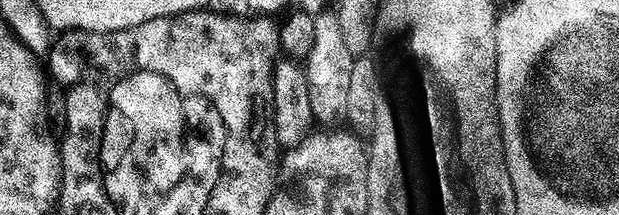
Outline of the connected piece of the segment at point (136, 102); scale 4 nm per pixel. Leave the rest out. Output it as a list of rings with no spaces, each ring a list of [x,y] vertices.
[[[145,70],[127,74],[125,78],[118,80],[118,84],[114,84],[108,97],[108,109],[104,115],[106,142],[100,142],[100,146],[106,146],[106,162],[100,162],[100,164],[106,164],[106,169],[102,171],[103,179],[110,180],[110,176],[120,166],[124,168],[134,166],[132,180],[138,182],[138,186],[145,192],[149,192],[170,186],[172,182],[180,180],[184,172],[194,172],[192,168],[200,164],[204,156],[210,156],[216,152],[216,146],[213,145],[214,138],[221,139],[224,134],[222,120],[212,116],[212,113],[212,105],[205,98],[199,98],[197,94],[187,96],[181,94],[171,82],[167,82],[162,76]]]

